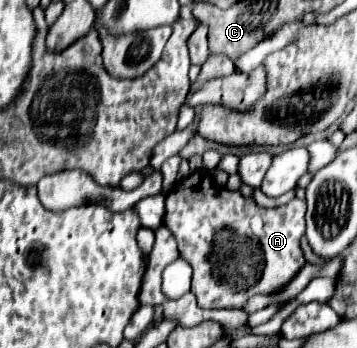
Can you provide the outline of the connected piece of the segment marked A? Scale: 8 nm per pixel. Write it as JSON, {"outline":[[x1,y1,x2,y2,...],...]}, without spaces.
{"outline":[[206,167,202,169,196,169,194,173,190,173,186,179,178,181,172,191,168,191,166,195,166,213,164,213,164,227,174,235,176,243,178,243,178,251,180,251,180,257,186,259,194,271,192,275,192,291,198,299,198,305,202,309,234,309,234,307,242,307,250,297,254,295,274,295,274,291,282,291,294,277,296,273,304,267,306,259,304,259,304,253,302,253,302,247,300,247,300,239,304,237,306,233,306,221,304,221,304,213,306,213,306,201,302,199,292,199,290,203,282,205,282,207,272,207,272,209,266,209,266,207,260,207,254,197,244,197,240,191,230,191,226,187,218,187,214,181,212,181,212,175]]}

